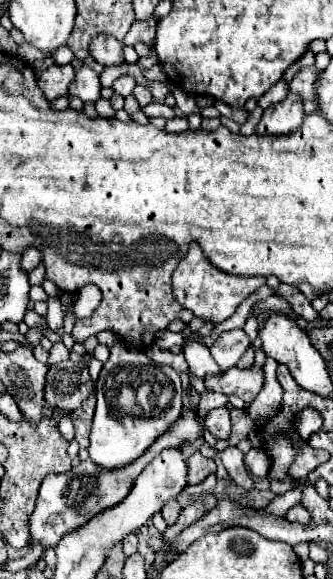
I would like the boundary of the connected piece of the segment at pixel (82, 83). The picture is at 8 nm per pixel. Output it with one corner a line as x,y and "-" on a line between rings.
81,67
75,75
75,81
69,85
69,93
77,95
81,101
95,103
101,93
99,75
91,67

